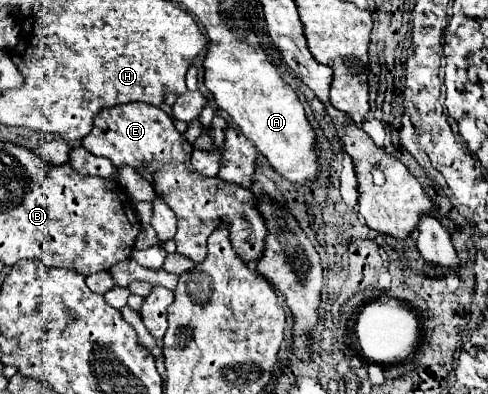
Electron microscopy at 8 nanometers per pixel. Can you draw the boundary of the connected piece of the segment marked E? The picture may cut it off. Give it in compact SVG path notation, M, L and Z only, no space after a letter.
M130 102L130 104L118 104L112 108L104 108L94 116L94 128L92 132L82 140L82 146L94 154L94 156L104 156L108 160L112 160L112 164L116 168L120 166L132 166L142 178L146 178L152 188L156 190L156 196L160 200L164 200L170 210L176 214L178 218L178 232L174 236L176 242L176 250L188 258L192 258L194 262L204 262L206 260L206 238L218 228L218 226L226 226L230 232L230 244L236 250L236 254L248 264L252 266L254 262L260 260L260 256L264 254L264 246L266 246L266 236L268 236L268 228L266 228L266 220L262 218L262 212L258 210L258 198L252 190L246 190L238 184L226 182L220 176L204 176L198 170L192 168L192 144L174 128L172 118L162 112L160 108L152 106L152 104L144 104L144 102Z

